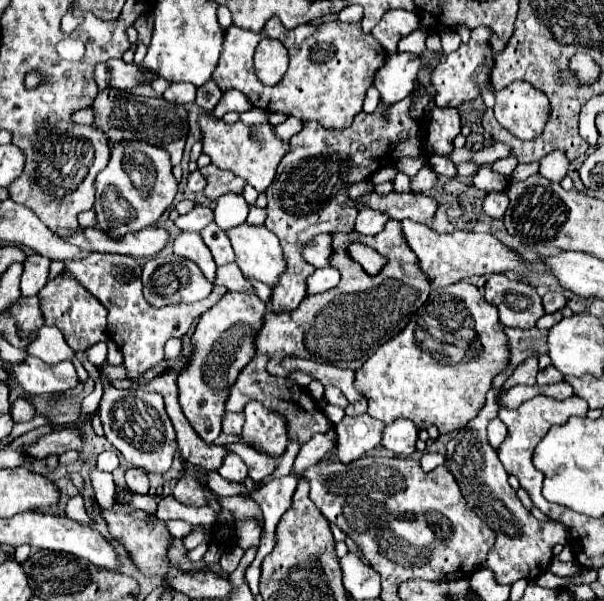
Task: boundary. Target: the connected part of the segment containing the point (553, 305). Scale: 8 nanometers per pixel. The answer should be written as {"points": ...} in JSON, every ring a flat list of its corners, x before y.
{"points":[[546,293,542,297,542,301,544,301,544,311,546,313,554,313,554,311,558,311,566,305,566,297,562,293]]}

